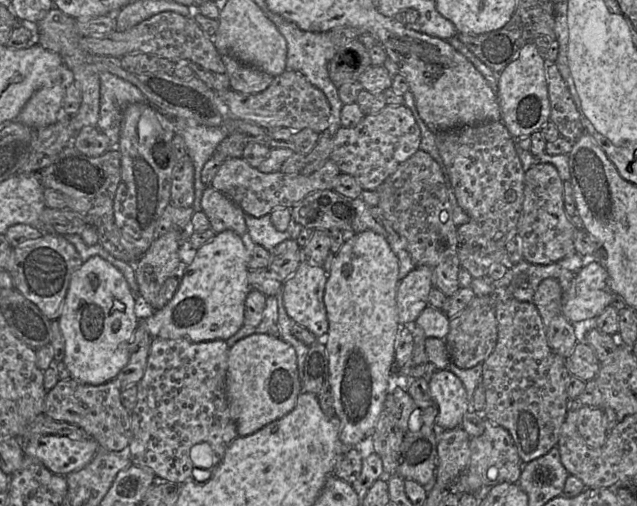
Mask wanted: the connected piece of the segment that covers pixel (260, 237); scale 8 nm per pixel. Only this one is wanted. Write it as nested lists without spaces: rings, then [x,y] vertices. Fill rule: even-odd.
[[[245,214],[245,222],[247,225],[246,239],[250,245],[261,245],[270,251],[281,242],[292,238],[291,223],[286,231],[278,231],[270,215],[255,218]]]

